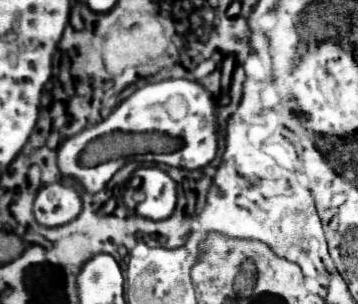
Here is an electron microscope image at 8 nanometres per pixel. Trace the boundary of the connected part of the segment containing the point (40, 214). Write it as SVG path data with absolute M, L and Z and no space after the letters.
M65 182L44 185L37 193L33 204L36 221L44 227L60 227L78 217L82 201L78 191Z

